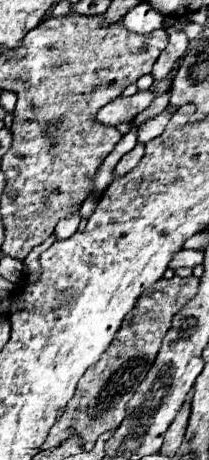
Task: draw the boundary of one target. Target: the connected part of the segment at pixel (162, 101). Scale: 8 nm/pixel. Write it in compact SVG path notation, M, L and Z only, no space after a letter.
M164 91L162 95L158 95L158 97L152 101L152 105L150 105L146 111L142 111L142 113L134 119L134 121L136 121L136 127L138 127L142 121L146 121L146 119L158 115L158 113L168 105L168 101L170 101L170 93L168 93L168 91Z

